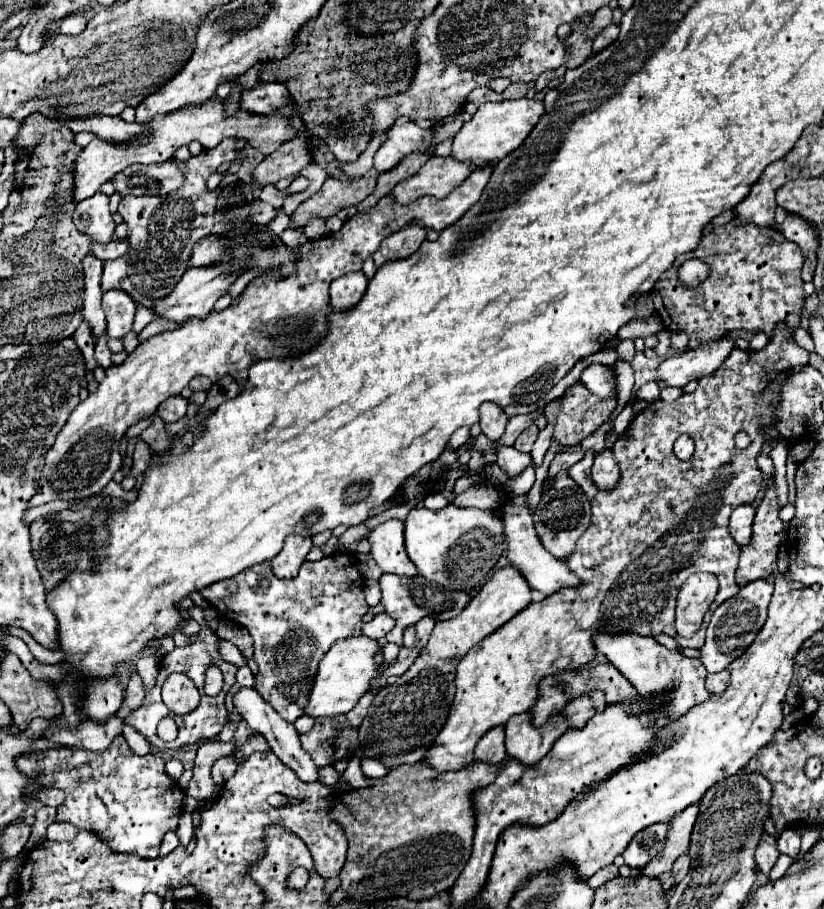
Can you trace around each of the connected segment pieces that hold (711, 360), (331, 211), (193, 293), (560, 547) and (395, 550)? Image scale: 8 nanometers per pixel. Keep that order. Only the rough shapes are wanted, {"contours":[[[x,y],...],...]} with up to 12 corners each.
{"contours":[[[719,338],[667,358],[661,380],[683,388],[713,374],[735,340]],[[377,170],[347,182],[327,178],[293,214],[293,230],[357,206],[375,188]],[[221,266],[189,268],[161,318],[205,318],[237,278]],[[555,476],[533,514],[535,530],[559,560],[591,524],[589,500]],[[401,520],[371,534],[371,554],[383,572],[417,576],[405,554]]]}

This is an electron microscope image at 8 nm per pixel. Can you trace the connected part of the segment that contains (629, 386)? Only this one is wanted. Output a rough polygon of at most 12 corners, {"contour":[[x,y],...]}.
{"contour":[[628,362],[614,366],[617,416],[632,399],[634,372]]}

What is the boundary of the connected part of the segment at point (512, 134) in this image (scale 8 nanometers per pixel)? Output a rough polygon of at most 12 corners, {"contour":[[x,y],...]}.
{"contour":[[481,104],[451,154],[495,164],[521,146],[545,104]]}

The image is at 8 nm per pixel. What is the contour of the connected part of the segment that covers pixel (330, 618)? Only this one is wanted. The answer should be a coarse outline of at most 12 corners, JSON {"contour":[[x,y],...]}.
{"contour":[[357,556],[263,562],[205,590],[255,640],[255,690],[295,722],[325,650],[361,634]]}

